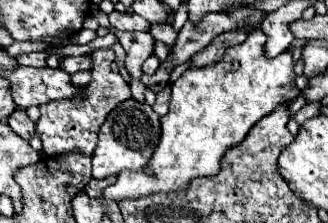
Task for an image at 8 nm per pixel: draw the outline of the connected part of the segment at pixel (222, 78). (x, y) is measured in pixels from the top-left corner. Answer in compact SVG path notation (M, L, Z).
M256 29L248 33L242 45L228 47L218 63L184 71L172 83L170 111L162 117L160 147L156 147L152 155L150 173L120 173L118 181L110 185L110 189L104 189L104 197L122 201L152 193L174 193L186 189L188 181L196 177L216 175L226 149L240 143L256 121L300 95L292 51L266 57L264 45L266 35Z

